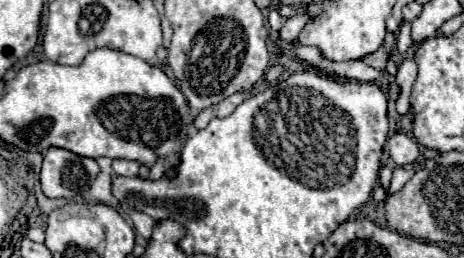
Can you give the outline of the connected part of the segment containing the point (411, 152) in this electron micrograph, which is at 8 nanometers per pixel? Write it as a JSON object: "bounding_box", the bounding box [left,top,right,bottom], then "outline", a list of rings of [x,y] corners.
{"bounding_box":[388,133,420,167],"outline":[[[396,133],[388,139],[388,147],[390,147],[390,157],[392,161],[398,165],[398,167],[404,167],[408,163],[414,163],[420,155],[420,149],[418,149],[418,143],[404,135],[404,133]]]}

